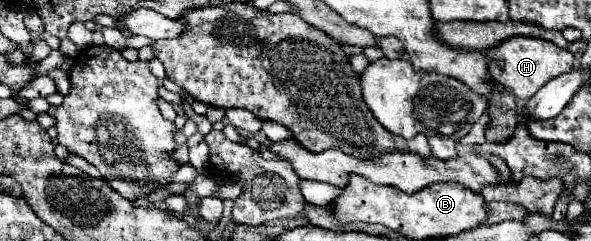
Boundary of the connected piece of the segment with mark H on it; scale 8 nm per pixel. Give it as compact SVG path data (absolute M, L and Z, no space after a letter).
M520 35L504 39L502 43L484 49L484 53L488 59L490 77L520 99L530 99L530 95L534 95L542 85L546 85L550 79L562 73L568 73L574 65L574 57L568 49L560 49L558 45L544 39L520 37Z

